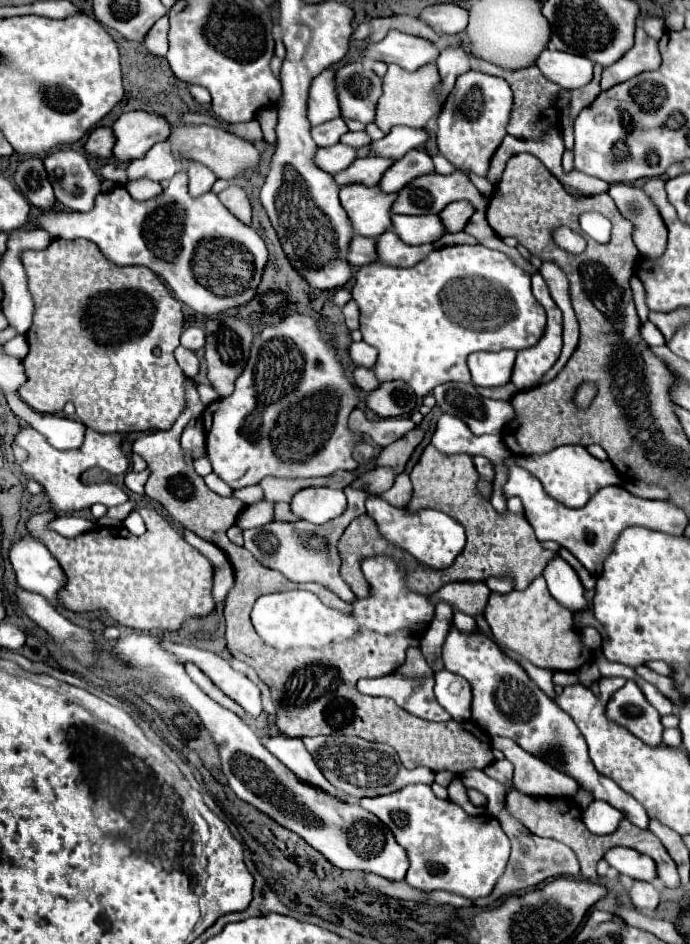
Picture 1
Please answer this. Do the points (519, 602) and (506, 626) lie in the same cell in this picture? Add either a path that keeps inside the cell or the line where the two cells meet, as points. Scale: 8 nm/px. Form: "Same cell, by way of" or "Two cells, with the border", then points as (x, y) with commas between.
Same cell, by way of (521, 617)

